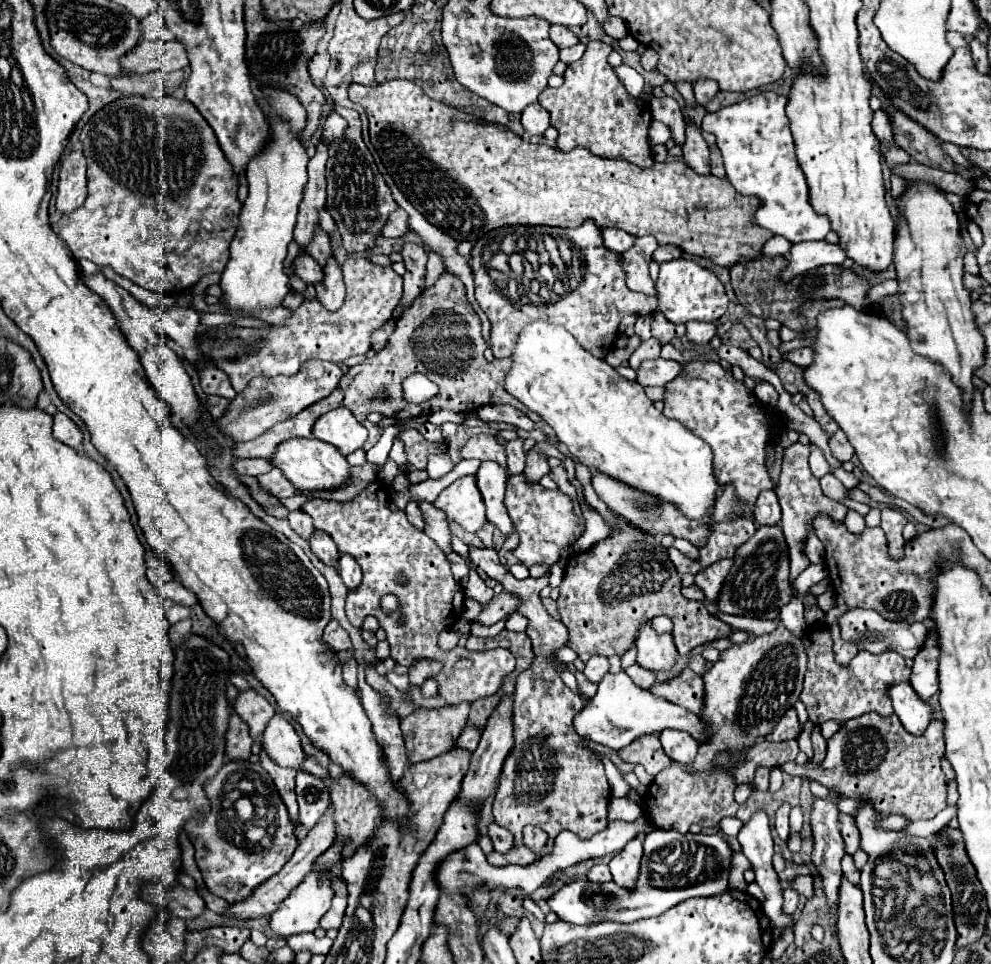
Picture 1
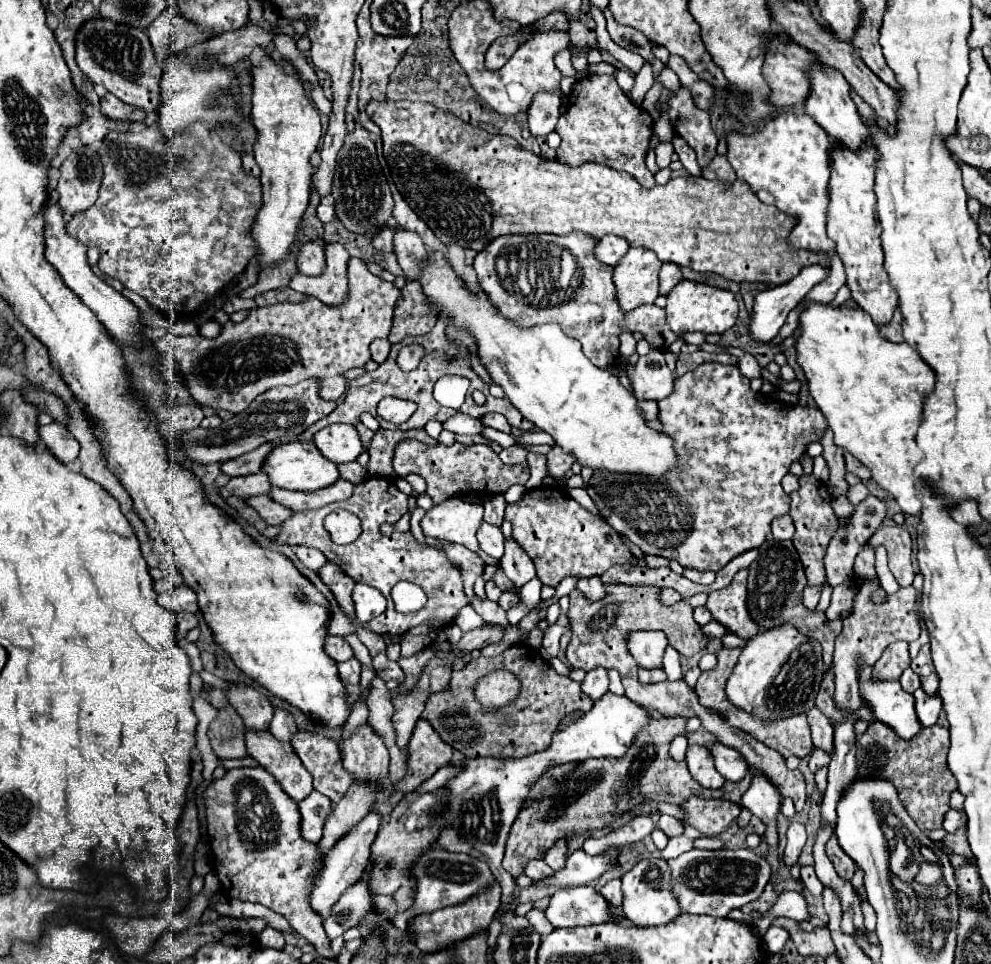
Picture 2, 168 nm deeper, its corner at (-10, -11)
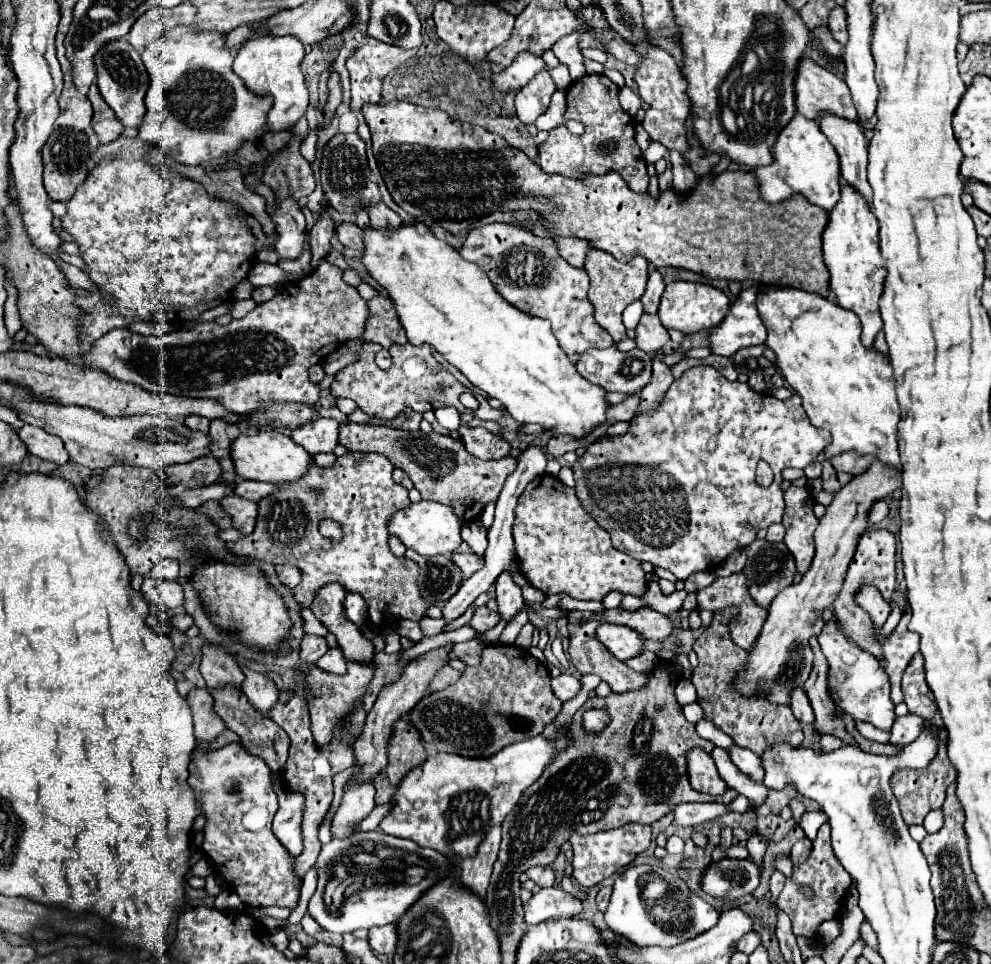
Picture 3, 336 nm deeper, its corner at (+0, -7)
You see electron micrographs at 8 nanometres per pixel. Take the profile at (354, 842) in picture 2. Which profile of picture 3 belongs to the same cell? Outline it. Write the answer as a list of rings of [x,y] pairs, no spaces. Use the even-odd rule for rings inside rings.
[[[346,781],[342,803],[332,821],[332,837],[350,837],[354,833],[352,827],[360,823],[374,809],[374,805],[372,781]]]

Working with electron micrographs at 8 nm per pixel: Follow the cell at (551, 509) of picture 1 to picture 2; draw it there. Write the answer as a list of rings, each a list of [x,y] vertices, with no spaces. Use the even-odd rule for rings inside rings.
[[[554,485],[526,491],[520,501],[506,507],[506,519],[512,523],[512,537],[526,549],[544,585],[556,587],[568,575],[594,577],[616,563],[632,561],[632,551],[602,517],[594,517]]]

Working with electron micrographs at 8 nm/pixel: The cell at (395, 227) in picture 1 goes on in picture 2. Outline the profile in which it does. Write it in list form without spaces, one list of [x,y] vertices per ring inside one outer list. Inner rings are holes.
[[[388,227],[388,229],[382,229],[376,237],[374,237],[374,247],[380,251],[380,253],[390,253],[392,251],[392,241],[394,241],[394,235],[396,235],[396,227]]]

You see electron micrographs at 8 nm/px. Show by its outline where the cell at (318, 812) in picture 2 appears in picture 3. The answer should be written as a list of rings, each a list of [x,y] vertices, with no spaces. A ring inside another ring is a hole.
[[[271,774],[273,789],[278,795],[280,809],[272,821],[274,837],[290,851],[292,857],[298,857],[302,853],[302,831],[300,831],[300,821],[302,821],[302,807],[304,807],[304,797],[300,793],[288,793],[283,788],[280,779]]]

